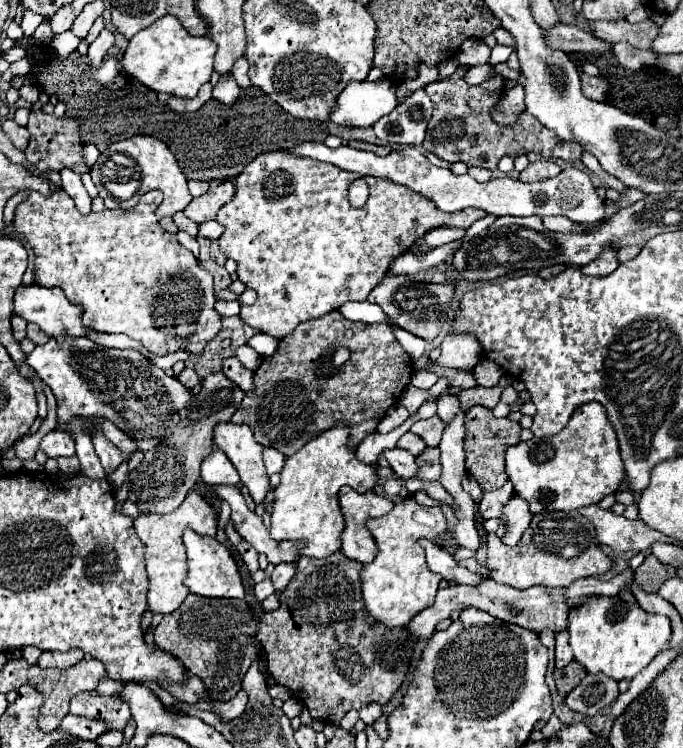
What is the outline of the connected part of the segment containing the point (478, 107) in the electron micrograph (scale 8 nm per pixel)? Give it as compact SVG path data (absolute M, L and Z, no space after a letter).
M460 66L456 70L456 74L452 74L450 78L432 82L426 86L428 96L434 102L434 114L428 122L428 130L426 130L426 138L424 138L424 148L428 152L436 154L438 158L442 158L446 162L464 162L468 166L480 166L480 168L490 168L490 170L496 168L496 164L502 156L516 158L516 156L528 154L528 152L540 154L542 158L554 156L554 158L562 158L568 162L580 160L580 156L582 156L580 146L576 146L574 142L560 142L560 138L556 138L556 134L552 134L552 130L544 128L528 112L524 112L512 128L496 124L490 118L490 108L504 94L504 78L494 76L490 80L482 82L480 86L468 86L462 80L464 70L468 70L468 66Z

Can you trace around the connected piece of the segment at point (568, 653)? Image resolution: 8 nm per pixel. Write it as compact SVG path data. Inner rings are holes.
M560 630L556 632L556 668L564 668L570 664L570 660L574 658L570 644L568 644L568 630Z

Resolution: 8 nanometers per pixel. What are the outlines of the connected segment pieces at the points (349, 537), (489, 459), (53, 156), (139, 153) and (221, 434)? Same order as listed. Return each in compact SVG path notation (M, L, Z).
M352 488L340 490L340 508L346 518L346 530L342 534L342 552L350 560L362 560L362 564L376 558L376 542L372 532L366 528L368 518L378 518L394 508L394 502L370 492L356 492Z
M472 406L464 416L466 436L464 436L464 452L466 452L466 472L480 484L482 490L490 492L500 488L506 480L506 466L504 466L504 454L508 446L514 446L520 442L520 424L510 418L496 418L492 410L484 406Z
M32 110L30 120L28 120L28 132L30 132L30 144L26 148L26 158L40 166L40 170L62 170L62 168L72 168L78 174L90 172L90 166L84 162L84 144L80 140L80 122L72 116L62 116L56 118L54 114L46 114L42 110Z
M132 136L128 140L122 140L122 142L116 142L112 144L108 150L106 150L106 156L114 154L114 152L122 152L130 158L136 160L136 164L140 166L140 172L142 172L142 180L140 180L140 190L134 194L134 198L130 198L128 202L120 202L118 208L120 210L128 210L128 208L134 208L140 200L140 196L144 192L150 192L150 190L160 190L164 192L164 202L160 204L160 218L164 216L174 216L178 210L184 210L188 206L188 202L192 202L192 194L188 190L188 180L184 176L184 172L180 170L178 166L178 160L176 156L170 152L170 148L158 140L158 138L152 138L152 136Z
M218 424L214 428L214 444L226 452L252 500L256 504L264 502L270 490L270 476L264 468L262 444L256 442L252 430L244 424Z

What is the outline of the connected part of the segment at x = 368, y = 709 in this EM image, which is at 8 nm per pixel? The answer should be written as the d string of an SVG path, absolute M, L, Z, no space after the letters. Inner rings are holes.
M370 704L370 706L364 706L364 708L360 710L360 718L362 718L368 726L372 726L380 716L382 716L382 706L380 706L380 704Z

